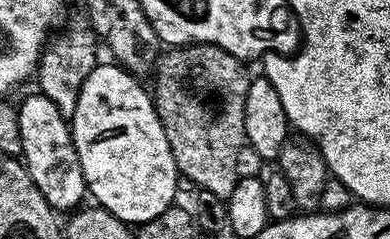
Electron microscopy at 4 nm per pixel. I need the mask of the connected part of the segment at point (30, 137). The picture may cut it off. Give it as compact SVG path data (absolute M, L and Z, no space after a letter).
M33 92L30 98L25 98L17 106L19 116L19 136L23 136L23 148L20 157L28 170L35 188L39 188L41 195L54 211L72 211L80 207L87 198L87 187L83 168L79 164L77 149L73 143L73 131L70 123L39 92Z

